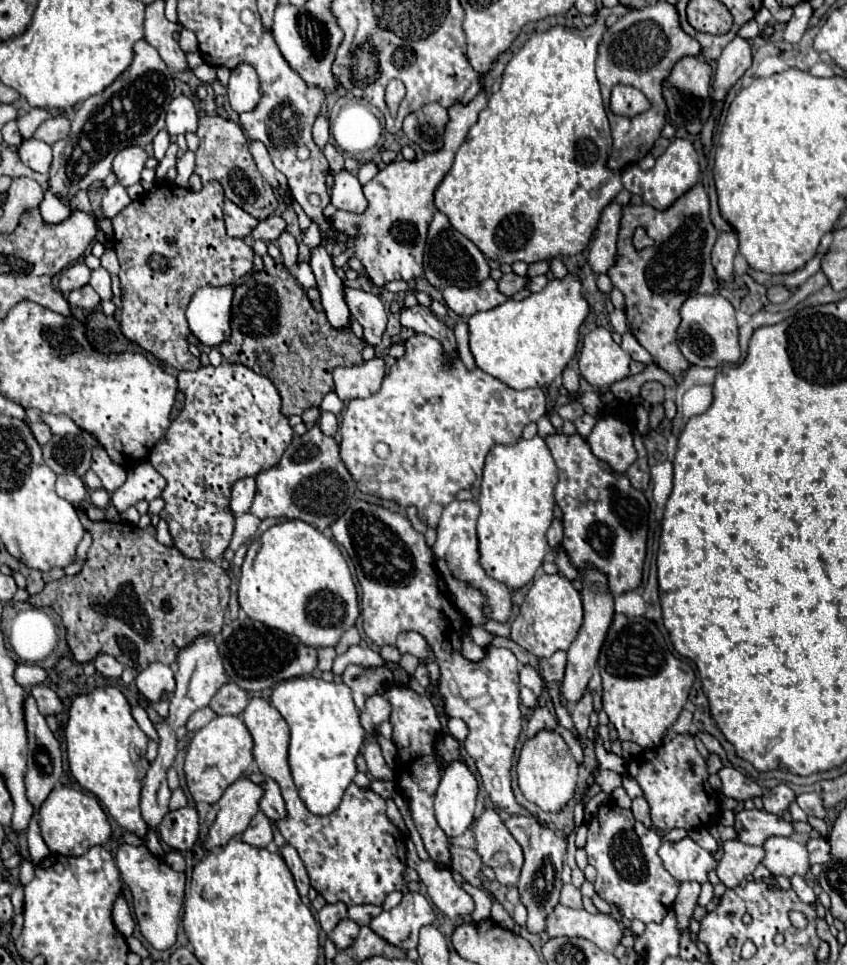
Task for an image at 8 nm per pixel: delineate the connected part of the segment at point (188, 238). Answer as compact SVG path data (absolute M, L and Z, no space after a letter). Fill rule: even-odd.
M219 181L207 183L201 191L193 193L185 187L171 183L159 185L157 191L133 201L113 219L115 231L115 253L121 263L121 331L125 337L145 351L153 353L167 365L175 369L199 369L201 363L189 353L187 335L189 325L185 319L185 309L193 299L193 293L205 285L227 285L243 277L253 267L253 249L243 239L233 239L225 233L223 225L223 187Z

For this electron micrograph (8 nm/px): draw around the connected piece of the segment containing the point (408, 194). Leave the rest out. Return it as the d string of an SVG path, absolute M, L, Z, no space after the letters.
M481 89L469 103L457 101L453 103L447 113L449 121L445 125L443 145L433 153L423 153L415 161L393 161L383 171L377 173L365 187L363 193L369 201L369 207L363 215L351 215L347 211L337 211L331 217L331 223L337 231L345 231L349 235L347 249L337 257L341 265L347 263L349 257L357 257L373 285L385 287L393 279L411 281L417 275L423 275L423 249L427 227L431 223L435 205L433 195L443 177L449 173L455 153L467 137L469 127L477 121L477 115L487 105L487 93Z

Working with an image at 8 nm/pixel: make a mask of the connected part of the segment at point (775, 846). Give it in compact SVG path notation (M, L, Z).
M769 837L763 843L765 859L763 865L775 875L805 875L809 871L809 855L803 843L791 837Z

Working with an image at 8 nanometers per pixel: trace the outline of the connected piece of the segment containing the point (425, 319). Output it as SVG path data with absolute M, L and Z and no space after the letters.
M415 305L411 309L403 309L401 311L401 325L409 327L409 329L413 329L417 333L431 335L437 341L441 341L443 355L445 355L445 367L449 367L459 357L457 339L453 335L453 329L449 329L443 321L439 321L429 307Z

